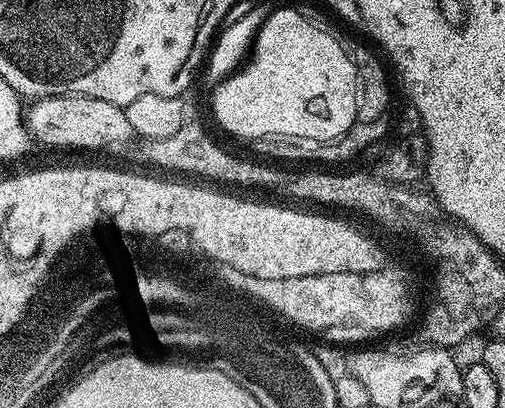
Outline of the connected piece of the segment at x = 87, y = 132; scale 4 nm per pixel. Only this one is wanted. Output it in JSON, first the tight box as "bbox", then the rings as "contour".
{"bbox":[24,95,133,147],"contour":[[[47,95],[37,97],[28,104],[24,112],[25,125],[30,136],[45,147],[111,147],[115,143],[125,143],[133,135],[133,123],[128,119],[126,108],[116,107],[111,101],[96,99],[90,95]]]}

